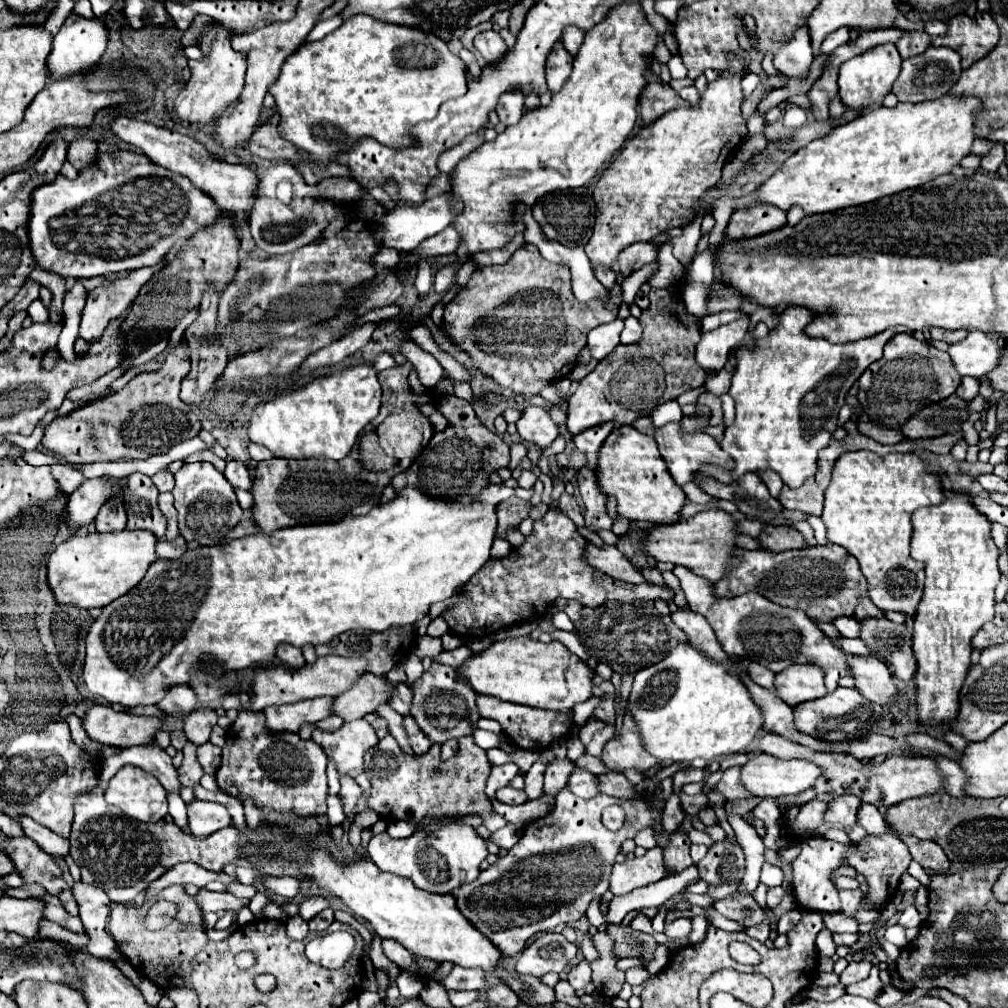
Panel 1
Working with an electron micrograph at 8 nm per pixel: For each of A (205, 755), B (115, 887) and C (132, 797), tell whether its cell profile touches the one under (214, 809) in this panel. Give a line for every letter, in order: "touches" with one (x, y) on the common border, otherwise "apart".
A: apart
B: touches (207, 835)
C: apart

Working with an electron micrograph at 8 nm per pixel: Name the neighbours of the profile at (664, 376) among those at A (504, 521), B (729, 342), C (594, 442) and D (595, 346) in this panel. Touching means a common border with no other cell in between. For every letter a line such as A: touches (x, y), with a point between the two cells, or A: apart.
A: apart
B: touches (695, 351)
C: touches (594, 426)
D: touches (610, 354)

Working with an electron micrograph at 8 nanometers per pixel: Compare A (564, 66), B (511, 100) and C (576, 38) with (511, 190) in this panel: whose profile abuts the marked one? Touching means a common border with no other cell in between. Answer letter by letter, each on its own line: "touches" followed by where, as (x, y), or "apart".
A: touches (567, 79)
B: touches (518, 120)
C: touches (581, 44)

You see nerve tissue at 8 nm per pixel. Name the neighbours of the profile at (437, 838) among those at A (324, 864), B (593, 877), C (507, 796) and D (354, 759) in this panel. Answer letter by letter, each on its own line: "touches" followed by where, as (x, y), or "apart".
A: touches (406, 878)
B: touches (466, 883)
C: apart
D: apart

